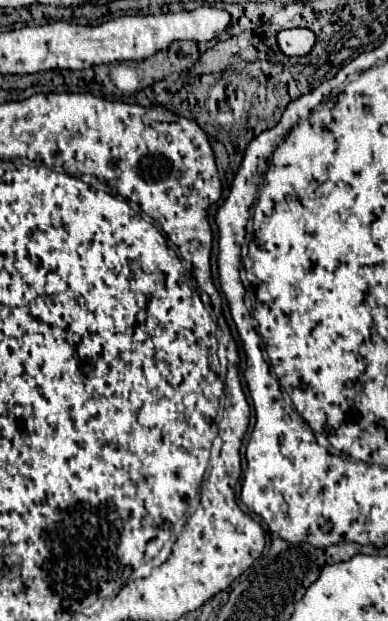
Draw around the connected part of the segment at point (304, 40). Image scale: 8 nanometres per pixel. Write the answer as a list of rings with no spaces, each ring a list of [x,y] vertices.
[[[289,29],[277,35],[277,43],[287,57],[301,57],[313,49],[315,35],[309,29]]]

